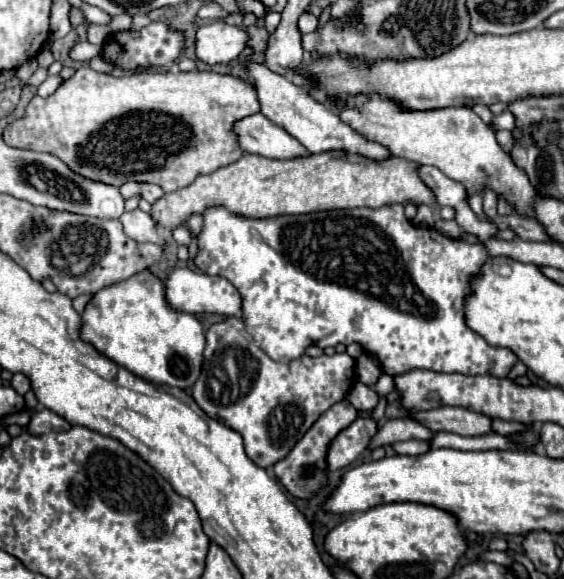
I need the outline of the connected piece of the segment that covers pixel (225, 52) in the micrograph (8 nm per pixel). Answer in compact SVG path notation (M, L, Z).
M214 21L196 29L196 59L206 65L228 63L246 47L248 35L240 27Z

